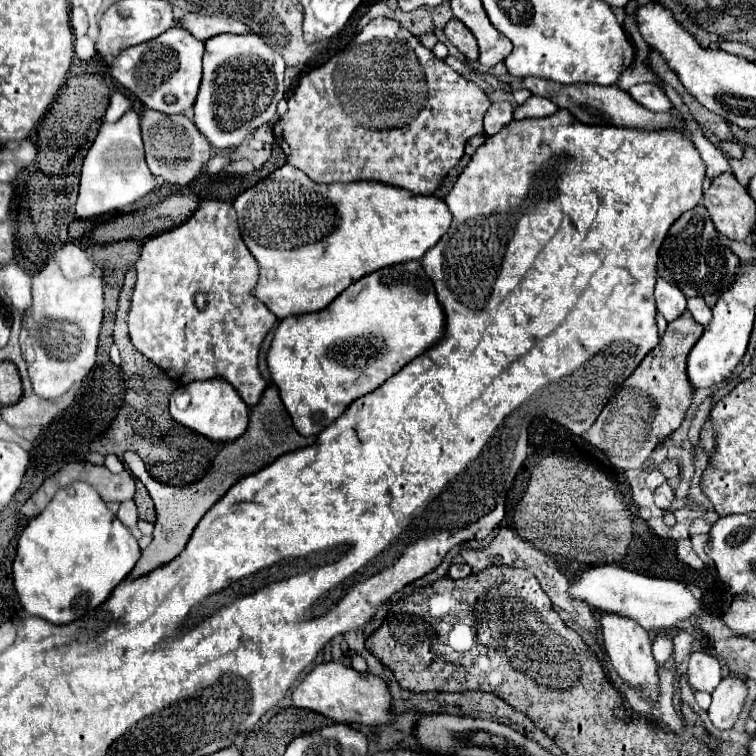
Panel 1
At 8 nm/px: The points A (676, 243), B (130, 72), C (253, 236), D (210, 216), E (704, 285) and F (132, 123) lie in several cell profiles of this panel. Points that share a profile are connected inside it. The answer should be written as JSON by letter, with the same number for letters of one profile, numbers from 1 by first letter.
{"A":1,"B":2,"C":3,"D":4,"E":1,"F":5}

